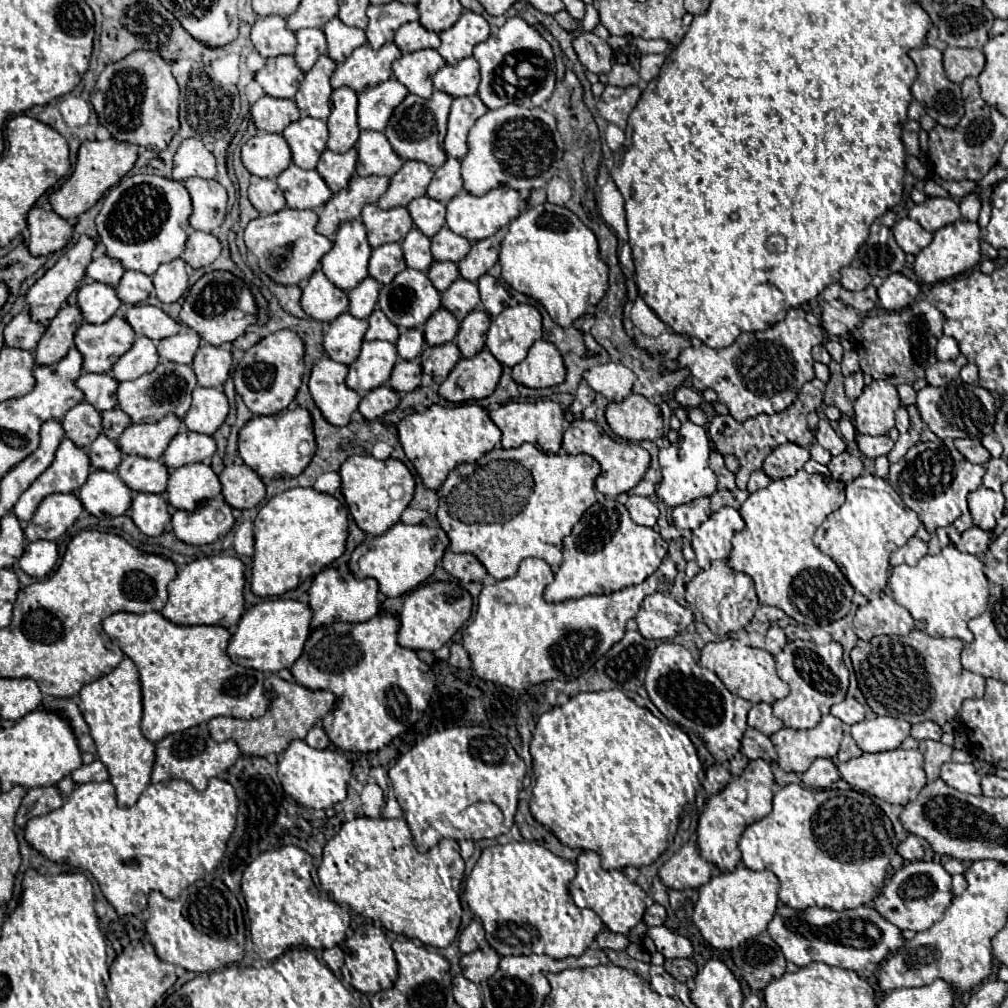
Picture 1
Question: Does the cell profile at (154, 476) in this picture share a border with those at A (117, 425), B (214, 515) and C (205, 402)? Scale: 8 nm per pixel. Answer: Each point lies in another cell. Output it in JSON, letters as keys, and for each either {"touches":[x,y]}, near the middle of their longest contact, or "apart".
{"A":"apart","B":"apart","C":"apart"}

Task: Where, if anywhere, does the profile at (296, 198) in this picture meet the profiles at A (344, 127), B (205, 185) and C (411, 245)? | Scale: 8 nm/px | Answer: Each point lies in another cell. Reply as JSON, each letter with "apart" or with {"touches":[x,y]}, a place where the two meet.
{"A":"apart","B":"apart","C":"apart"}

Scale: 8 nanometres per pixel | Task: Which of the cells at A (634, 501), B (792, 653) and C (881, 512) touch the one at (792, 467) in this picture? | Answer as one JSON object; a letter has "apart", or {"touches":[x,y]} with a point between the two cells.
{"A":"apart","B":"apart","C":"apart"}

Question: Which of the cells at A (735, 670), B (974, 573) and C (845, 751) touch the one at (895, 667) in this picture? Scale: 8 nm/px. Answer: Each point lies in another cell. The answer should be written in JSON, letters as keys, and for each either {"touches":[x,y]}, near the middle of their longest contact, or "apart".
{"A":"apart","B":{"touches":[939,636]},"C":"apart"}

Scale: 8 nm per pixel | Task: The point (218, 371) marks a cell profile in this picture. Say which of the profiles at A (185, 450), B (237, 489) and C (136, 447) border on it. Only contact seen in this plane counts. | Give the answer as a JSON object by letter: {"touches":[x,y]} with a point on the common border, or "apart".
{"A":"apart","B":"apart","C":"apart"}

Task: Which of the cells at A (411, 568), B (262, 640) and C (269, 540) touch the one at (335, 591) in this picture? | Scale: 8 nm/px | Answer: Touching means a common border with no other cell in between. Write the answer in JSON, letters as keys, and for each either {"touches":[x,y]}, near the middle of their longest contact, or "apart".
{"A":{"touches":[365,578]},"B":{"touches":[312,614]},"C":{"touches":[321,570]}}

